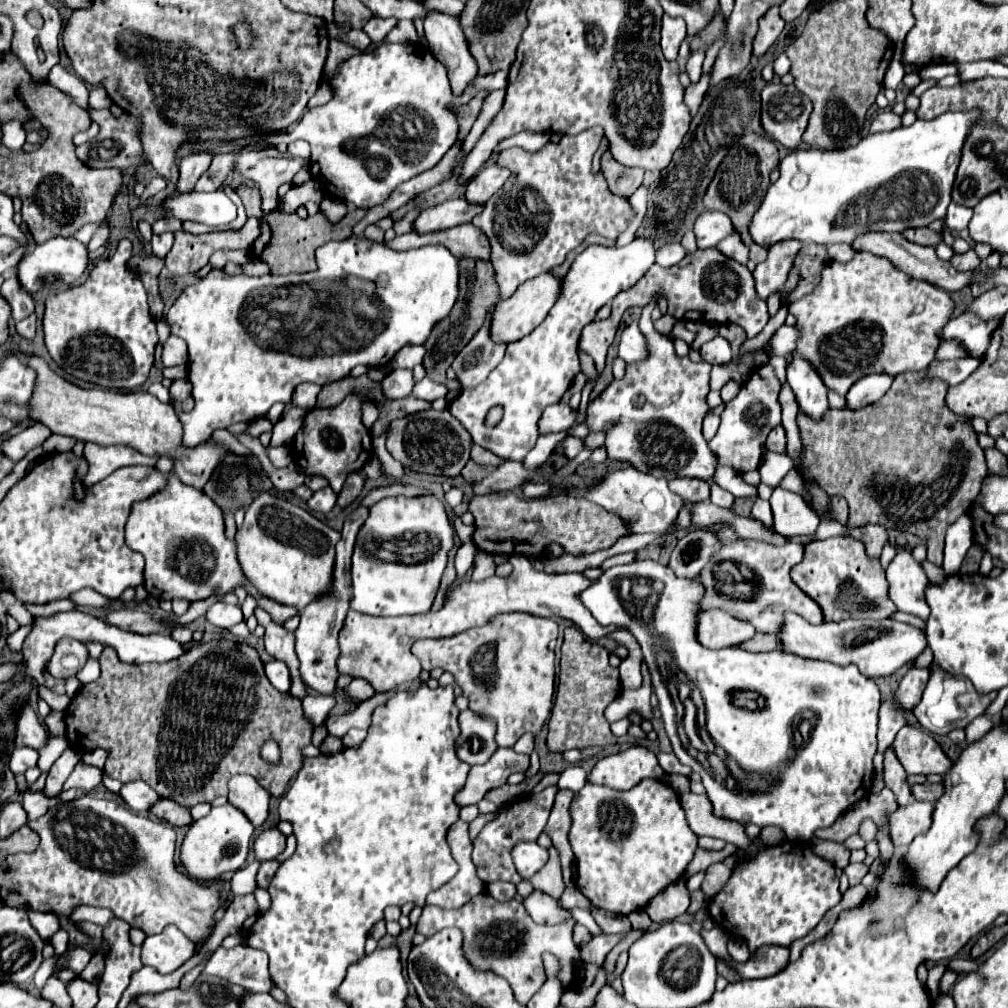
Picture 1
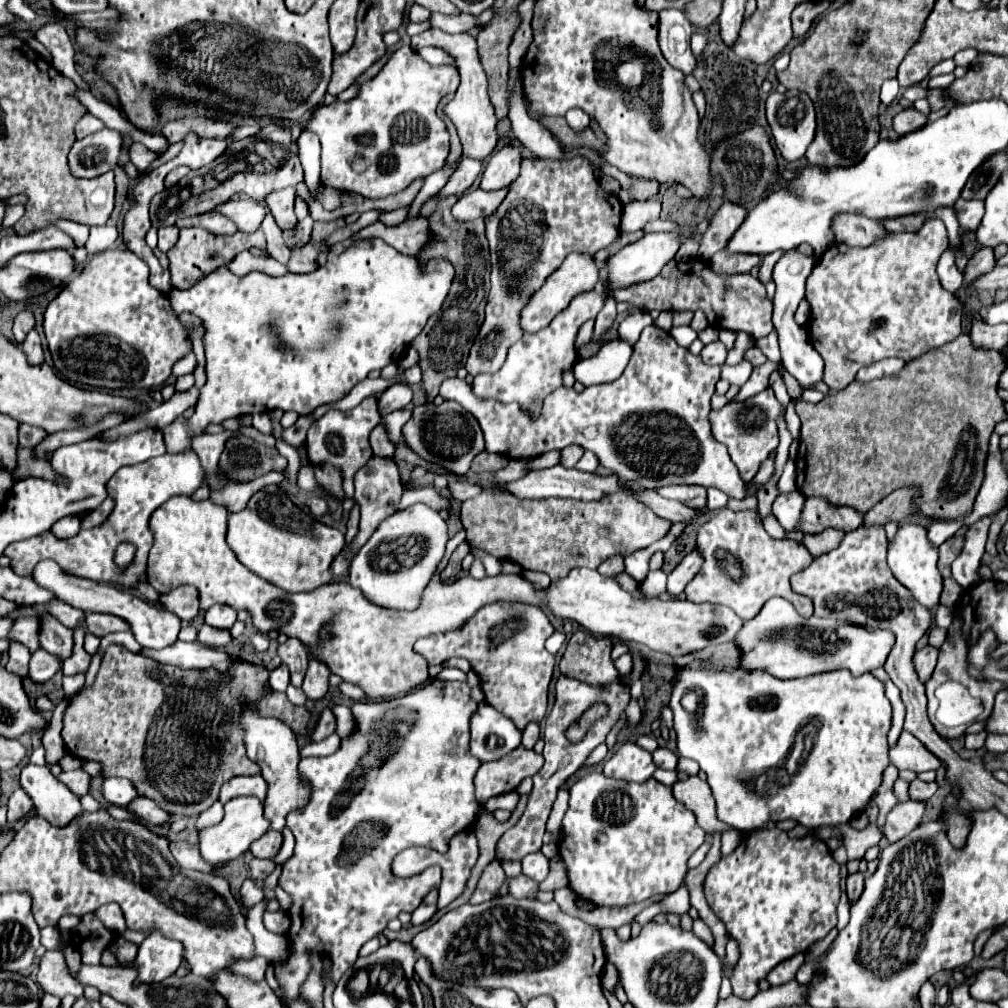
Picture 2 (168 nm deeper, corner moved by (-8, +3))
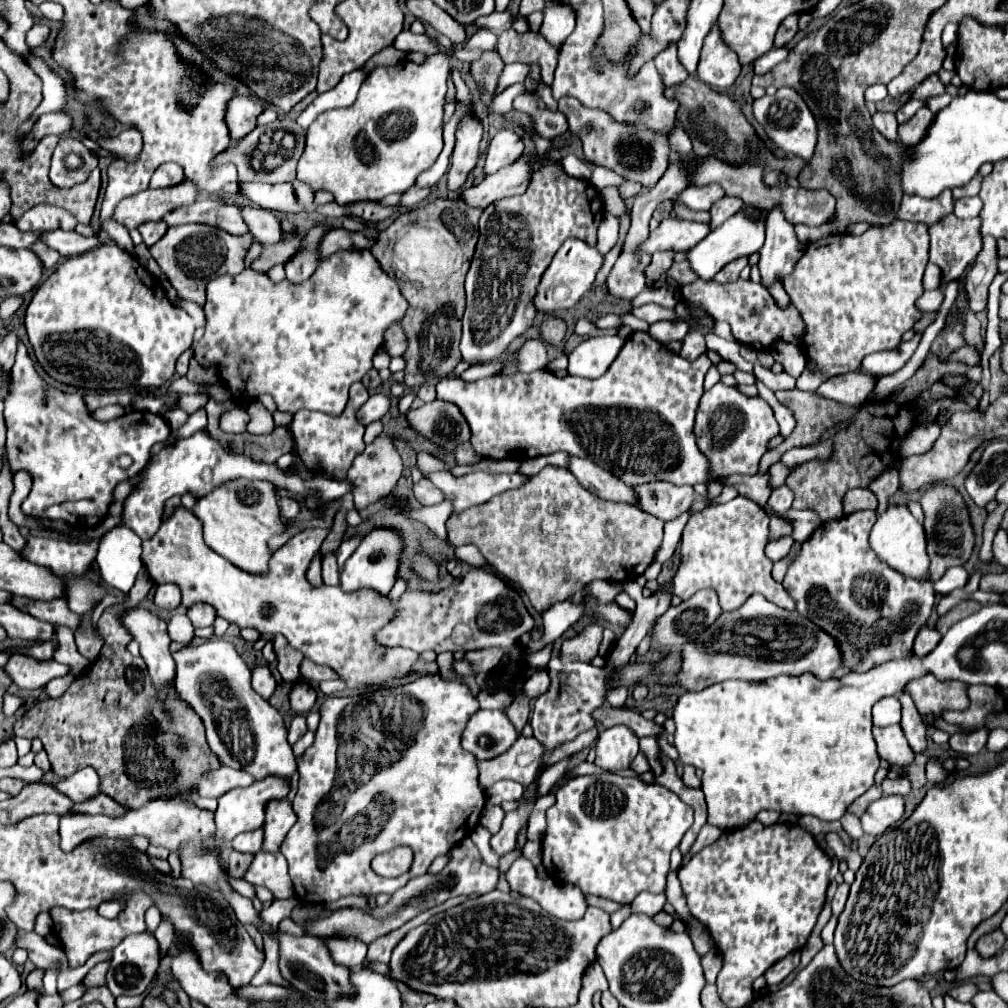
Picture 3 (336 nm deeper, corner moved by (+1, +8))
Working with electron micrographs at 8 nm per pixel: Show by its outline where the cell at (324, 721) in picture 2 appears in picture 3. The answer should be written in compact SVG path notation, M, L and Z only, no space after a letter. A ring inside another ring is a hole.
M296 715L292 719L292 725L288 729L288 737L286 739L288 739L290 745L294 745L296 739L300 739L304 733L306 733L306 717L304 715Z

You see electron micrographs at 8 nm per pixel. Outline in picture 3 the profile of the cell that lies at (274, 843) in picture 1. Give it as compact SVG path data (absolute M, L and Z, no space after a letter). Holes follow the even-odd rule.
M254 829L254 831L246 831L236 835L236 839L232 839L232 847L240 853L252 853L256 855L262 847L262 839L264 839L264 831L262 829Z

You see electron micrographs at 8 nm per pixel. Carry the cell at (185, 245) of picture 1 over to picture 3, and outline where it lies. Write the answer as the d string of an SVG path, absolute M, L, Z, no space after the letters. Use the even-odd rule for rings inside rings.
M178 225L168 227L166 235L156 245L152 245L150 253L178 295L202 307L208 279L214 275L238 275L244 271L244 257L250 243L250 235L236 237L210 225Z

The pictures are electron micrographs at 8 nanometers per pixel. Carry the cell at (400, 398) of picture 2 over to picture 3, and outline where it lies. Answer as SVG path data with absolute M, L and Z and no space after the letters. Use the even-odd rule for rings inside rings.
M376 393L360 407L360 411L356 413L356 419L360 419L360 423L364 425L370 425L372 421L382 419L388 413L388 409L390 409L390 397Z

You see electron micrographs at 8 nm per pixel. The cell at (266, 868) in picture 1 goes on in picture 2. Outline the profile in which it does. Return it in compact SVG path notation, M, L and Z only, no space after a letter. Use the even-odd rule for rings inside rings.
M261 858L251 860L249 866L251 866L251 878L261 878L261 880L265 880L275 870L273 860L261 860Z

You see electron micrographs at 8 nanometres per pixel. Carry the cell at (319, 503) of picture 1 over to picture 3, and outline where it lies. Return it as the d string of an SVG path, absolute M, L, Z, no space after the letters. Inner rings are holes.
M284 497L284 499L278 503L278 507L280 507L280 519L284 519L286 523L288 523L290 519L294 519L294 517L302 511L300 503L294 501L294 499L290 499L290 497Z

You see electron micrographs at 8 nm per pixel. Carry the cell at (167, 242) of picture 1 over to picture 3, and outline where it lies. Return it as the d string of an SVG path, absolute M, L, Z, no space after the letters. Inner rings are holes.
M148 221L148 223L142 223L138 227L138 231L140 231L140 235L148 247L154 245L156 241L160 241L162 235L166 233L166 229L168 229L168 225L164 221Z

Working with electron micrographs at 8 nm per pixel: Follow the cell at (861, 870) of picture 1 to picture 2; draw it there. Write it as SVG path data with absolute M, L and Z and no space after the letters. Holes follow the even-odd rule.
M861 872L847 876L847 896L849 896L849 900L857 900L861 896L863 882L865 882L865 876Z

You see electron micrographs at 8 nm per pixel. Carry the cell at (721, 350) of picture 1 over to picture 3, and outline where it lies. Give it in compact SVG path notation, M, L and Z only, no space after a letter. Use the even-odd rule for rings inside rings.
M688 331L686 337L682 339L682 349L680 355L688 361L698 359L702 353L706 351L706 343L704 343L704 335L698 331Z

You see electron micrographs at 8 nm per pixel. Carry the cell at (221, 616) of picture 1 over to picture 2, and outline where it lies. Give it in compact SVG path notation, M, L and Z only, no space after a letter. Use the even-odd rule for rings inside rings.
M213 606L205 614L205 624L215 628L231 628L237 622L237 612L229 606Z

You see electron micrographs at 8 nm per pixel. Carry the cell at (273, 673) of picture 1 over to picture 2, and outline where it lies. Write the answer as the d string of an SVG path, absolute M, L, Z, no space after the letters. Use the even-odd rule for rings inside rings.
M281 664L279 668L275 668L269 676L269 684L273 690L277 692L285 692L289 686L289 668L285 668L285 664Z

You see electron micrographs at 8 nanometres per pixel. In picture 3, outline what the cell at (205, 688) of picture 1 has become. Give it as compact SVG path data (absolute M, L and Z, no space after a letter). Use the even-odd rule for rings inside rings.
M142 567L128 599L106 607L98 619L98 629L106 643L88 675L78 677L62 697L34 703L14 723L16 737L38 737L42 741L52 763L52 773L68 777L80 767L94 767L100 775L100 793L130 809L136 809L158 795L192 791L204 771L220 767L218 757L206 745L200 717L180 701L174 689L170 691L172 699L166 701L168 713L162 713L162 705L152 699L154 689L148 671L142 667L144 663L134 661L124 649L124 643L130 643L132 639L124 631L118 615L128 607L138 607L150 587L152 579ZM182 739L186 743L184 751L176 747Z

